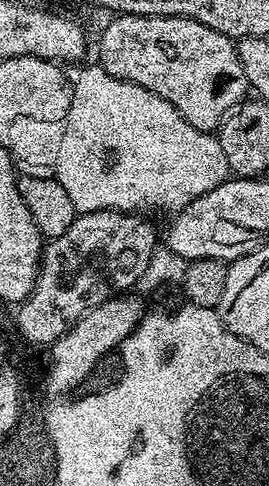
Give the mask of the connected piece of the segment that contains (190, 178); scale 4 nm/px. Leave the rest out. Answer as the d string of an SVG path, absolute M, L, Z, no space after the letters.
M99 65L88 67L80 76L75 76L72 89L73 101L70 102L68 116L65 117L60 131L62 141L58 147L57 169L54 178L60 182L62 189L66 189L70 201L74 201L76 212L134 211L137 213L152 213L148 211L169 211L169 213L175 213L186 205L190 205L190 201L202 197L202 193L210 193L210 189L222 185L224 180L229 178L230 172L226 161L226 153L222 153L219 138L207 131L196 131L194 125L190 125L190 121L186 121L182 117L182 113L178 113L178 109L174 109L174 105L170 105L170 101L166 101L138 85L128 83L124 79L115 79L113 75L106 74L104 68Z

